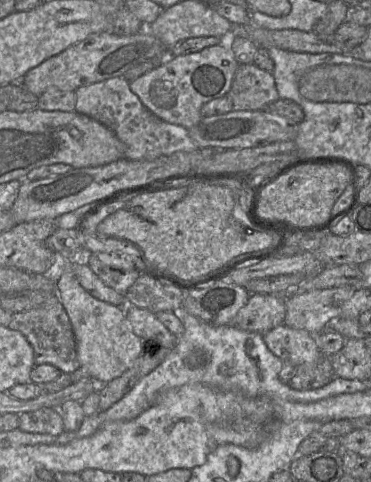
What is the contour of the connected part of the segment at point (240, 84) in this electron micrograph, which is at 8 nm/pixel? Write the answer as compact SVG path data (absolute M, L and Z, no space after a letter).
M239 64L227 95L238 111L259 111L279 95L272 73L252 64Z

